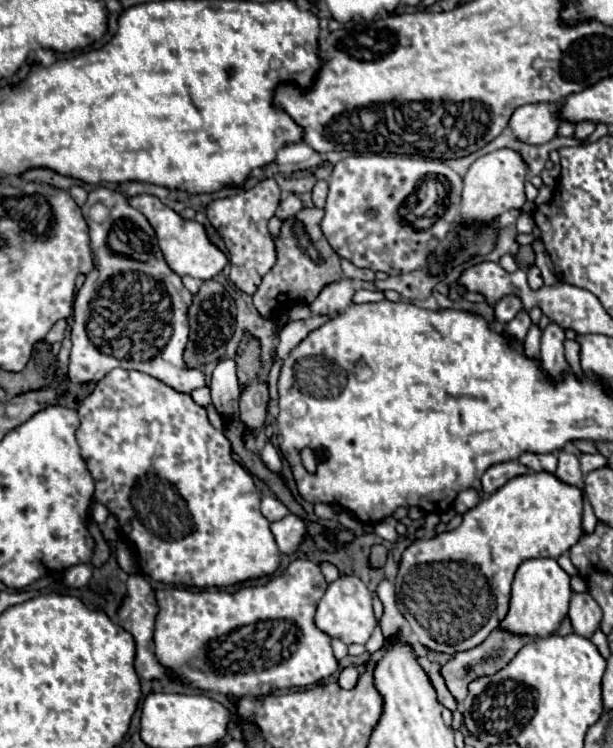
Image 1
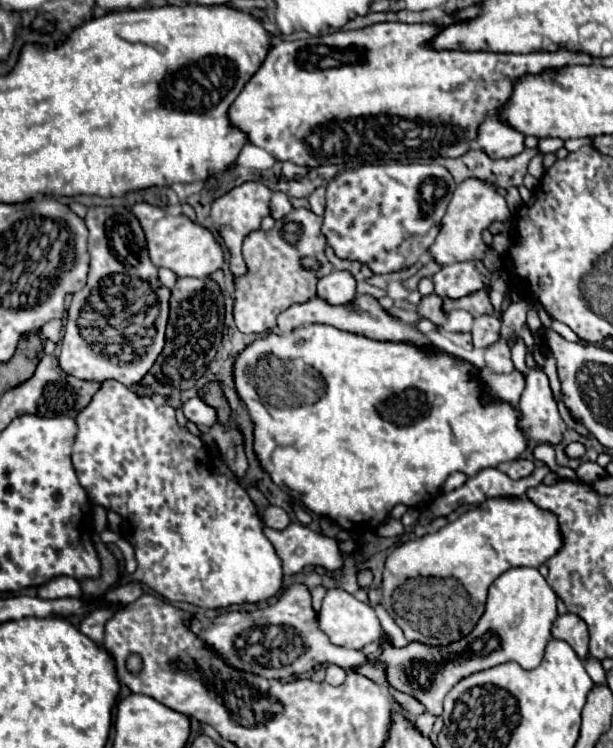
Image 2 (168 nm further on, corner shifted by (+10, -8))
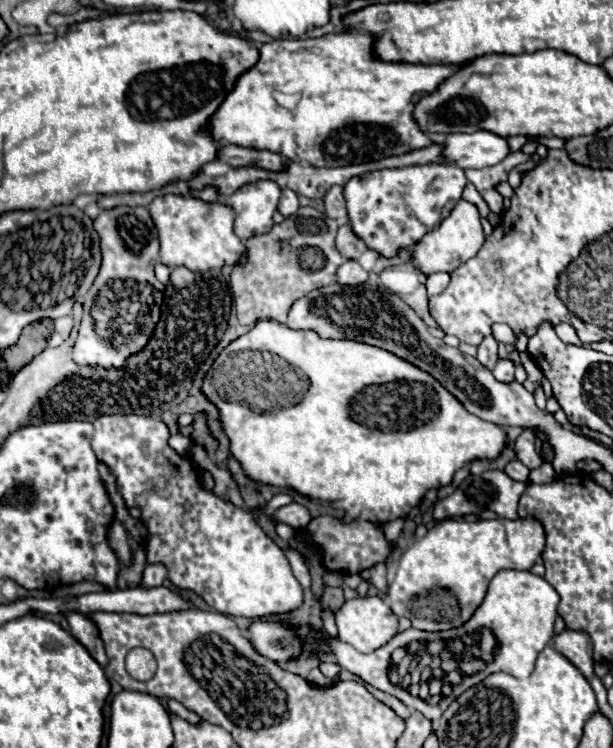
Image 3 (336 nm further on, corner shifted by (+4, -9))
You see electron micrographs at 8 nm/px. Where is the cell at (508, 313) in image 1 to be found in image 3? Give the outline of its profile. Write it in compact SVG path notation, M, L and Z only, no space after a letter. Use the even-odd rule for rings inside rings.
M489 334L481 344L479 344L479 352L477 352L477 360L485 366L485 368L489 368L489 370L493 370L493 366L495 366L495 362L499 360L499 356L497 356L497 340L493 338L493 334Z

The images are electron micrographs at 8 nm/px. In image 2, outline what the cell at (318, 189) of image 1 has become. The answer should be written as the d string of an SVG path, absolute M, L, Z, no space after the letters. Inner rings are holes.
M325 187L315 189L315 191L309 195L309 203L311 203L311 211L313 211L315 215L323 215L323 211L325 211Z

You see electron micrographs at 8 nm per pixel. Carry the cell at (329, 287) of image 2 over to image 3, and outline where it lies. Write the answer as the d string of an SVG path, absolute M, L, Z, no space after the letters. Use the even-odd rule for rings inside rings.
M345 260L335 274L335 280L339 284L347 284L347 286L359 286L367 280L367 272L359 266L359 262L355 260Z

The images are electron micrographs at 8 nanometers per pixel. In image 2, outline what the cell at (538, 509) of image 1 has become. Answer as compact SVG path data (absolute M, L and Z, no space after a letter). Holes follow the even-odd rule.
M527 497L523 499L489 499L473 511L463 513L457 521L447 523L435 533L427 533L419 539L399 545L385 563L383 571L383 605L395 623L403 629L409 641L421 641L429 645L449 645L469 635L477 625L477 619L485 611L487 589L497 575L511 567L539 567L561 549L561 531L557 517L549 511L541 511Z

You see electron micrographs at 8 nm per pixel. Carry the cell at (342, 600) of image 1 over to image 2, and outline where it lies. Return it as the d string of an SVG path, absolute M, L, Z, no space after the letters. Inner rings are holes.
M329 589L323 607L319 611L319 627L327 633L331 643L347 647L347 649L363 649L367 643L373 643L381 637L383 629L379 623L379 617L375 615L375 609L369 603L363 603L355 599L351 593L341 589Z

